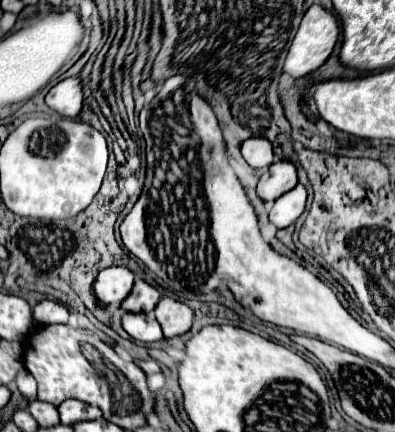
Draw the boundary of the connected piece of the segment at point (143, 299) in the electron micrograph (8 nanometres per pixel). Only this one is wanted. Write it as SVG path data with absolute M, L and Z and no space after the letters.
M137 279L131 293L121 303L121 307L127 313L149 313L149 311L155 309L159 299L161 299L161 295L159 295L159 291L155 287L151 287L149 283Z

